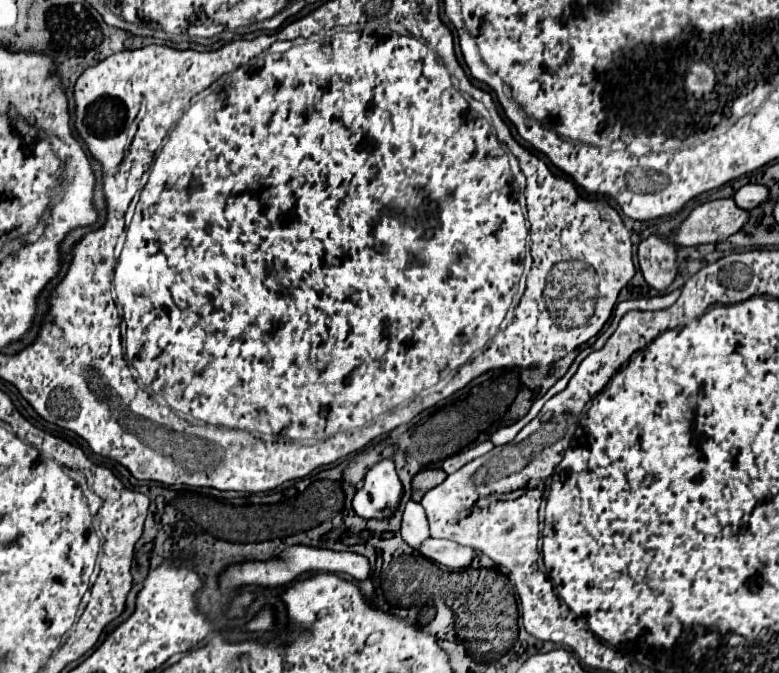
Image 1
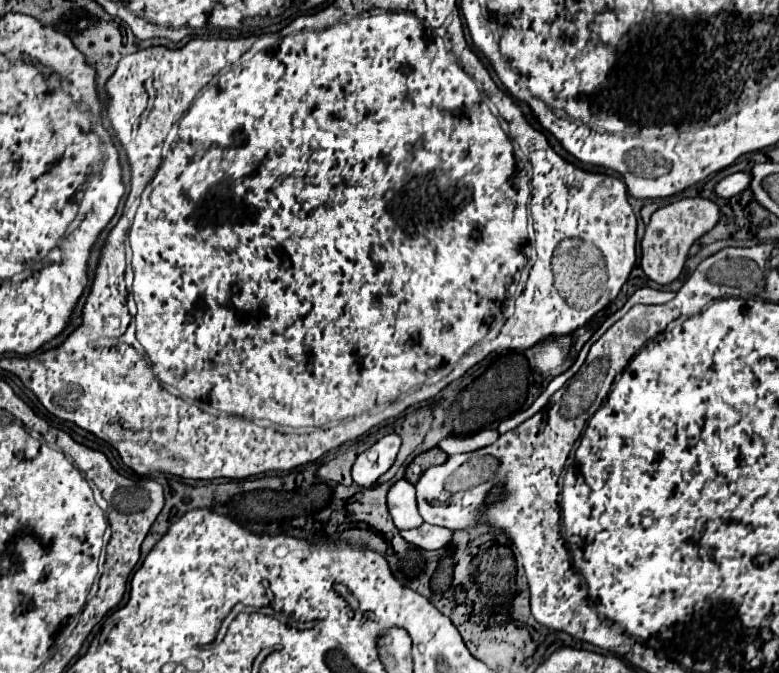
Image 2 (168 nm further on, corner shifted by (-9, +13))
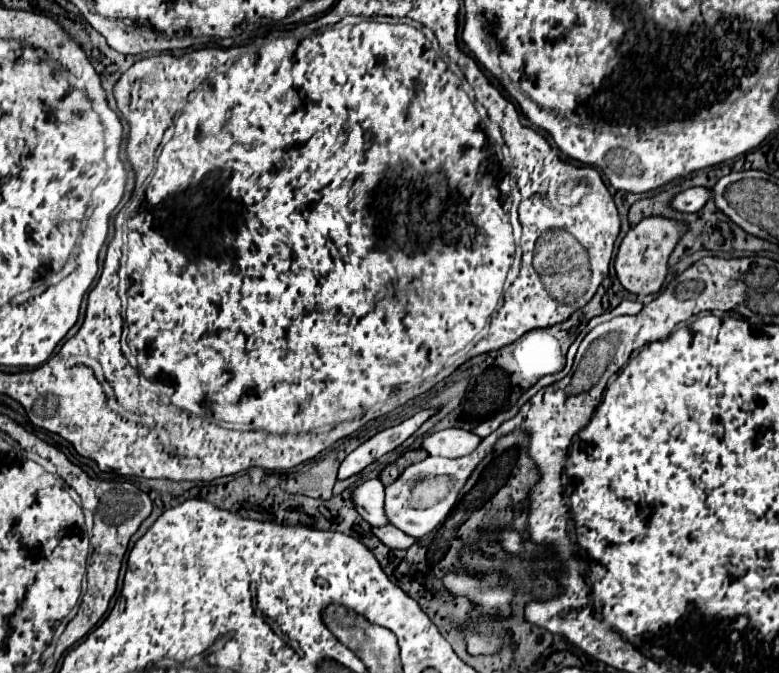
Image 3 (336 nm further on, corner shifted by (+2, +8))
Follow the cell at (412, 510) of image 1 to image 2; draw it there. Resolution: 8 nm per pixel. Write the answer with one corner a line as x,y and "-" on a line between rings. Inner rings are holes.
397,480
387,494
387,506
389,514
399,530
409,530
415,526
421,526
423,520
417,512
417,500
415,500
415,486
407,480

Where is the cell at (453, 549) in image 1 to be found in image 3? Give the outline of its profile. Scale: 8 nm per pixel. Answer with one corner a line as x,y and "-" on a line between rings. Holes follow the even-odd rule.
394,525
374,527
372,531
374,531
374,535
376,535
384,545
388,545
388,547
392,547
392,549
408,549
408,547
412,547
412,545
416,543
416,537
406,535
404,531
400,531
400,529
394,527

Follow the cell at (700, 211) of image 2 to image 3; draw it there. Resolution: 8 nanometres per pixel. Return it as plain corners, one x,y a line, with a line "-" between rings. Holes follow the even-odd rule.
660,215
646,217
638,225
634,225
626,233
626,237
618,249
616,261
614,261
616,275
622,283
622,287
636,295
658,293
666,279
666,273
668,273
668,257
688,229
690,229
690,225
686,221
676,221
676,219
660,217

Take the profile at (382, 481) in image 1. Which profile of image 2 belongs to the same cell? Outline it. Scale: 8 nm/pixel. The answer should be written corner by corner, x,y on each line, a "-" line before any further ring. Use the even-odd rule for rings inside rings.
389,434
389,436
383,436
379,442
375,442
369,450
359,454
351,470
353,482
367,488
373,486
375,480
383,472
387,472
395,462
399,446
401,446
399,434

